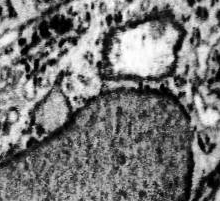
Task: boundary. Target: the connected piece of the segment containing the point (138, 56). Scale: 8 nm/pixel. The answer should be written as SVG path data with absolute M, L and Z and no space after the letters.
M159 18L148 19L129 25L127 29L117 29L109 37L109 49L105 53L107 67L105 75L117 77L143 77L143 79L159 79L167 75L175 63L175 49L181 41L181 29L177 29L171 21L159 21Z

